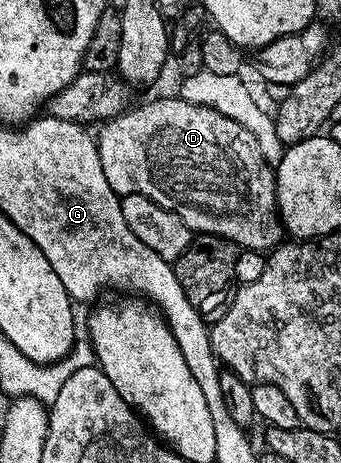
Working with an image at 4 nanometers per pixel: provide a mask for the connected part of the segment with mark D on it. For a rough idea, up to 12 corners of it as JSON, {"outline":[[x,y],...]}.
{"outline":[[172,97],[98,128],[120,197],[192,232],[280,242],[246,125]]}

